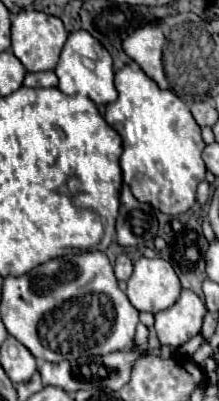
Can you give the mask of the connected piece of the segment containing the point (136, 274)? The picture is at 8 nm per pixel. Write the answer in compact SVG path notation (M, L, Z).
M140 258L128 280L126 296L138 312L156 314L170 308L180 296L180 280L162 258Z

